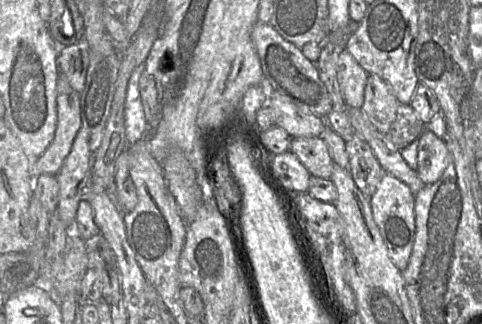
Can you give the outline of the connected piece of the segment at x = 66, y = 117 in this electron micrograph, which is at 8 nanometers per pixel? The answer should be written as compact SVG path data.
M59 73L57 81L57 129L47 150L36 159L32 159L30 173L34 180L42 174L57 176L70 154L82 126L80 95L69 85L66 77Z

